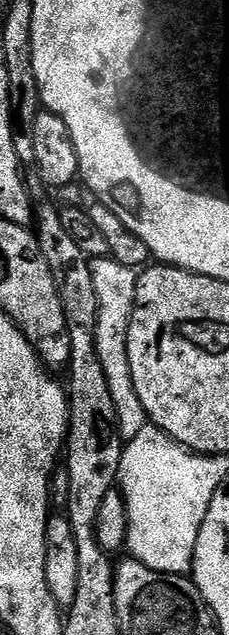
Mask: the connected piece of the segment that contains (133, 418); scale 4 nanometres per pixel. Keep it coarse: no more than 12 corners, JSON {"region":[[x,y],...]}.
{"region":[[90,259],[100,300],[96,351],[122,441],[149,424],[127,334],[138,271]]}

